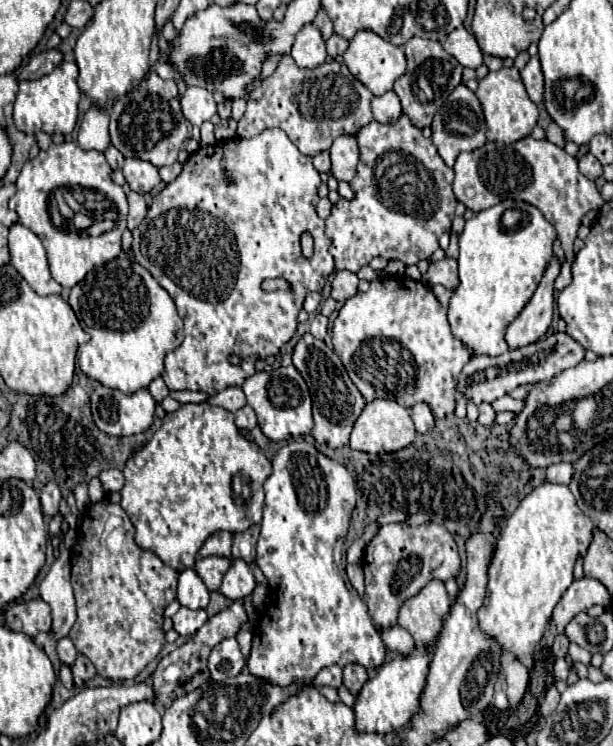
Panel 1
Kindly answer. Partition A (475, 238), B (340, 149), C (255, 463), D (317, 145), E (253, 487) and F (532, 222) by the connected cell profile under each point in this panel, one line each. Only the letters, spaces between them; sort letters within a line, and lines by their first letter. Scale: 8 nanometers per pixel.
A F
B
C E
D

